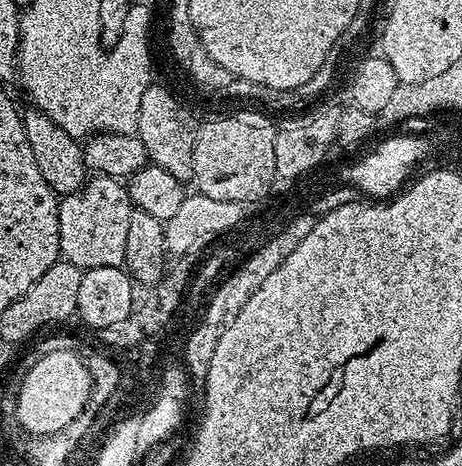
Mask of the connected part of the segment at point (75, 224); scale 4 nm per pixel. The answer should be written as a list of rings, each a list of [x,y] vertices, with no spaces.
[[[92,176],[81,192],[66,194],[59,203],[59,252],[62,260],[73,263],[81,270],[122,266],[125,262],[125,243],[129,239],[129,215],[132,208],[126,184],[114,177]]]

